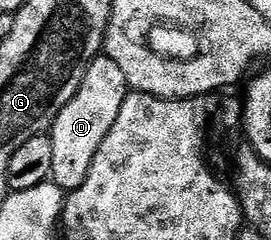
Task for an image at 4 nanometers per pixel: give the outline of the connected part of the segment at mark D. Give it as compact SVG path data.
M103 53L86 69L86 77L82 77L82 85L78 85L78 93L58 113L52 123L50 145L53 155L53 170L51 182L57 183L63 191L70 192L78 189L90 177L90 167L94 165L94 157L106 141L106 133L114 129L114 121L118 121L118 113L122 110L122 101L130 93L126 76L122 68L110 56Z

